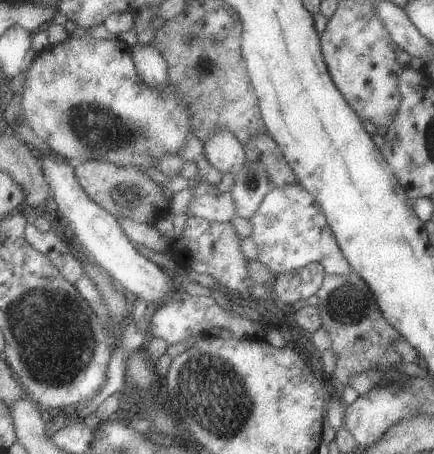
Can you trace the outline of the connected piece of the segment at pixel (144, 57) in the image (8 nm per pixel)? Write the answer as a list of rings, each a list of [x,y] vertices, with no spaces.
[[[153,42],[146,45],[136,43],[132,52],[139,75],[151,87],[166,90],[170,84],[168,61],[161,51],[153,45]]]

